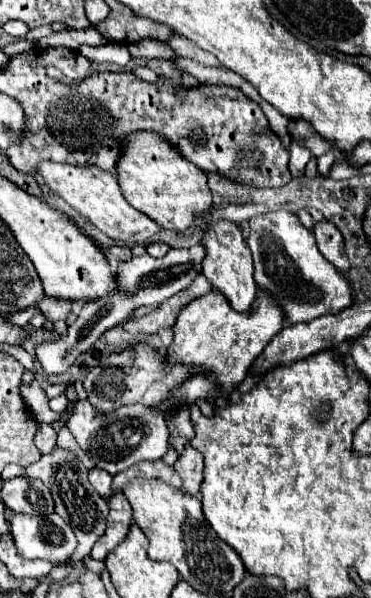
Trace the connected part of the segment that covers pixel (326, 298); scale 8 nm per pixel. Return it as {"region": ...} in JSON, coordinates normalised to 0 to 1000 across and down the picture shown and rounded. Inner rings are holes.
{"region":[[[725,355],[671,368],[666,411],[682,425],[687,472],[763,518],[774,542],[838,538],[951,508],[941,472],[860,425],[849,395],[790,355]]]}

